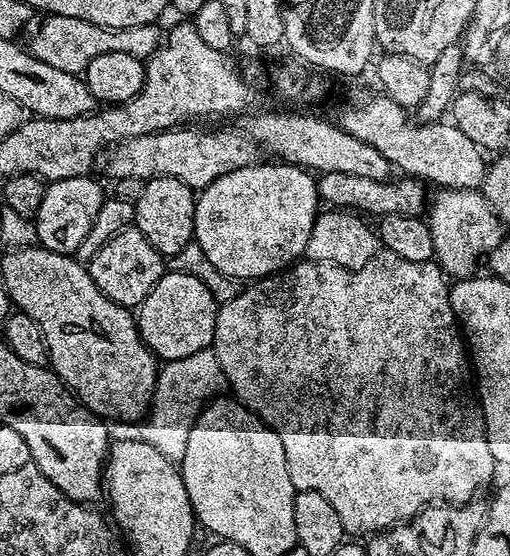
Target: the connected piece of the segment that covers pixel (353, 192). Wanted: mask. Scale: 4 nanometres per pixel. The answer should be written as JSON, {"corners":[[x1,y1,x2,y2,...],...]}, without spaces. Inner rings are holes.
{"corners":[[322,172,317,180,317,190,320,196,320,203,333,210,344,210,362,217,380,218,383,216,411,216,420,217,427,208,427,196,425,200,426,185,422,181,407,175,402,175,401,180,390,178,388,180,375,180,373,178,363,178,359,174,343,174,342,172]]}

